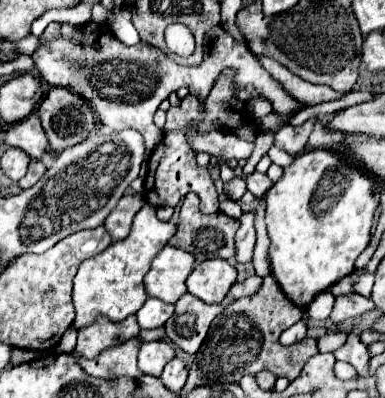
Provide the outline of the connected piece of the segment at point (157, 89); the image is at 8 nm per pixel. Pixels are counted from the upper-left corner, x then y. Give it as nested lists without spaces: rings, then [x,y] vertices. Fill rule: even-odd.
[[[53,22],[45,28],[41,40],[43,44],[33,52],[33,60],[37,70],[41,72],[43,80],[47,80],[51,86],[69,88],[71,92],[77,92],[81,98],[89,100],[93,106],[97,118],[109,126],[115,132],[121,132],[125,128],[133,128],[141,132],[145,138],[147,156],[153,152],[155,144],[161,142],[161,128],[155,126],[153,114],[159,108],[159,104],[177,88],[187,86],[189,92],[203,104],[215,78],[225,68],[235,68],[235,86],[241,100],[249,102],[253,96],[265,96],[273,104],[273,112],[299,112],[303,104],[293,98],[269,72],[261,66],[255,54],[249,52],[245,44],[237,44],[221,26],[213,28],[205,36],[205,56],[201,66],[179,66],[173,60],[169,60],[161,50],[153,48],[151,44],[139,42],[135,46],[125,46],[119,42],[113,32],[105,24],[89,22],[83,30],[81,40],[63,40],[59,36],[59,24]],[[241,64],[241,68],[237,68]]]

